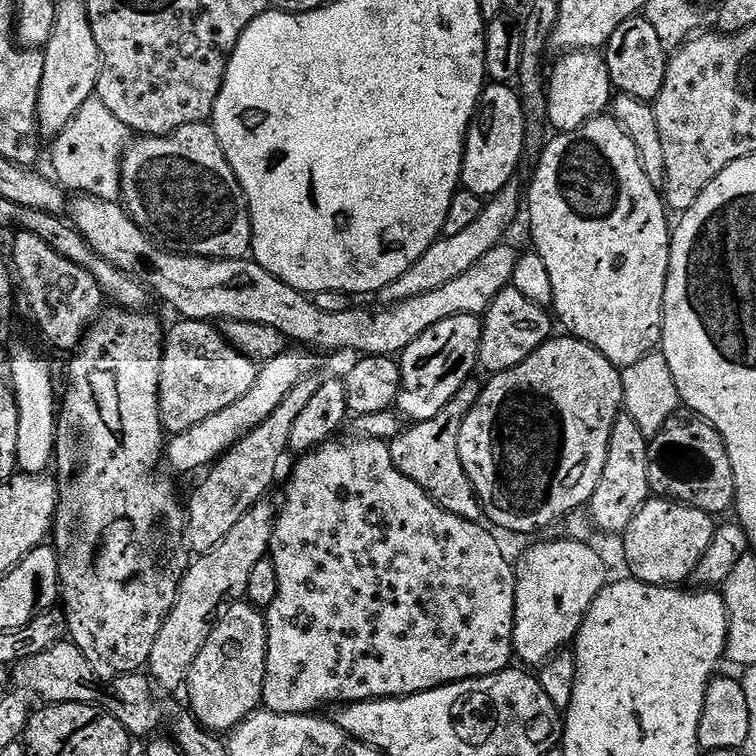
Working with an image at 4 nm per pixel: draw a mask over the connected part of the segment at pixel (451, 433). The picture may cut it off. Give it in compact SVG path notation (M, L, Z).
M479 383L463 384L456 397L435 418L421 424L412 424L409 432L401 431L390 444L392 463L402 475L428 493L445 512L453 512L464 520L474 521L481 519L482 501L462 466L462 458L458 454L458 434L464 415L480 397L480 390Z

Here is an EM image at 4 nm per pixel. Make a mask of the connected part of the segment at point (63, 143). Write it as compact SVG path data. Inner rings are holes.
M94 94L90 97L82 110L78 110L78 114L74 114L72 121L55 137L56 145L52 148L55 179L65 189L74 188L80 194L85 188L92 188L88 195L100 192L100 200L104 196L112 196L112 192L116 192L116 128L120 125L122 121L106 110L99 96Z

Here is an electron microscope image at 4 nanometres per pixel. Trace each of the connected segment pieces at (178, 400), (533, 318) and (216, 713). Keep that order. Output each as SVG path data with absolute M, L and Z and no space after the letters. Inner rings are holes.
M181 319L172 329L167 329L160 354L160 386L158 389L158 407L160 422L169 433L183 434L190 426L206 422L206 418L217 416L226 406L234 406L254 386L258 371L257 361L244 355L239 348L233 348L228 337L219 327L202 321Z
M501 288L482 316L479 363L482 368L484 364L488 374L505 372L518 366L549 340L553 335L552 324L554 325L554 320L547 307L530 302L530 298L522 295L517 288Z
M237 602L224 611L206 646L202 646L198 658L194 658L187 672L186 697L192 703L190 712L205 729L216 734L231 732L236 725L251 716L257 707L255 704L259 705L262 700L262 689L268 671L268 621L261 609L259 612L254 605L248 603Z

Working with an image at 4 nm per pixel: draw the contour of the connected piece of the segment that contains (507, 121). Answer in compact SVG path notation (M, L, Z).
M493 83L485 87L476 106L476 113L468 124L468 137L464 139L464 161L460 167L460 184L467 195L477 198L497 196L506 185L513 183L516 167L524 156L524 104L515 87Z

